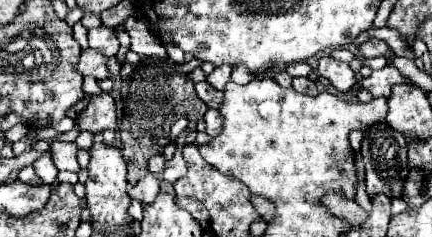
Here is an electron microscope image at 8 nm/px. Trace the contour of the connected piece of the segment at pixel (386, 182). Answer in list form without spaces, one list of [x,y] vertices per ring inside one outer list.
[[[378,122],[372,124],[370,128],[362,130],[364,138],[362,138],[362,160],[366,164],[366,192],[368,196],[374,194],[386,194],[390,198],[398,198],[402,196],[402,188],[404,188],[404,178],[408,176],[408,166],[406,166],[406,138],[390,128],[386,122]]]

